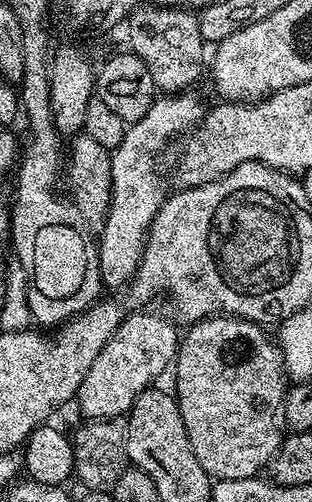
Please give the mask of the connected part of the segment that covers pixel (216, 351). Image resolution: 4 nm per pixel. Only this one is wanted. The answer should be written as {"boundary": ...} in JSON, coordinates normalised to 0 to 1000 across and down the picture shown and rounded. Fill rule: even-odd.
{"boundary":[[[740,627],[660,631],[647,639],[606,645],[599,655],[603,665],[593,671],[587,665],[558,713],[558,737],[564,735],[558,789],[577,813],[583,843],[596,843],[609,890],[635,922],[647,922],[647,938],[660,938],[670,952],[734,958],[817,950],[862,932],[865,916],[904,888],[891,825],[917,789],[917,773],[910,775],[917,745],[894,685],[878,683],[875,673],[869,679],[833,657],[843,653],[824,641],[795,639],[782,631]]]}

